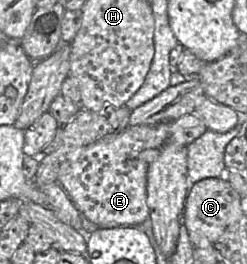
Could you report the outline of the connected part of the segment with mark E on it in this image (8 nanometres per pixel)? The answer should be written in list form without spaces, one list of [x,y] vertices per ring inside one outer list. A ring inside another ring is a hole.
[[[194,114],[171,122],[127,126],[117,134],[104,137],[72,151],[61,165],[57,182],[69,195],[79,212],[99,229],[140,225],[149,216],[147,205],[147,171],[166,142],[188,147],[208,128]]]

